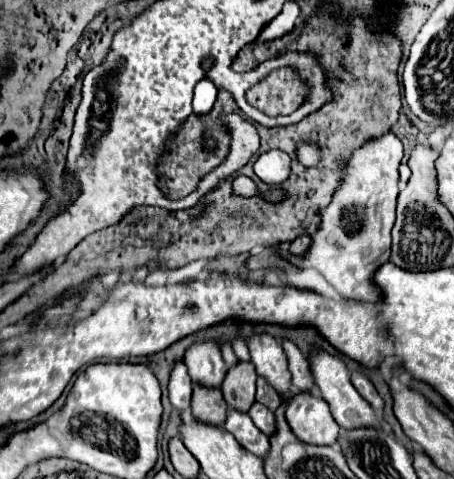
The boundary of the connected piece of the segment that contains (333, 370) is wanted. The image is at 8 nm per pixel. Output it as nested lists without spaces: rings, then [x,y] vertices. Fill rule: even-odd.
[[[314,349],[310,353],[310,371],[312,371],[312,377],[316,379],[316,387],[322,395],[322,399],[326,399],[326,403],[330,405],[332,417],[340,427],[356,429],[356,427],[380,427],[382,425],[382,421],[378,419],[374,409],[368,405],[368,401],[354,389],[354,385],[350,381],[350,371],[346,369],[346,365],[340,357],[330,355],[322,349]]]

